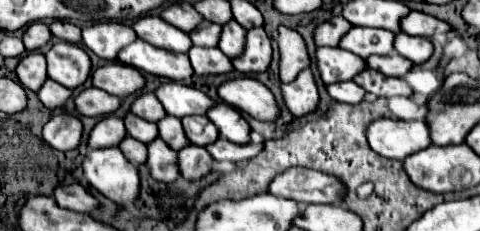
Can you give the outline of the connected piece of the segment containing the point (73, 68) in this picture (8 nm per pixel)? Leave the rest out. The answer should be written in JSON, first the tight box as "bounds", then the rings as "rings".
{"bounds":[46,41,90,89],"rings":[[[56,41],[46,53],[46,63],[48,77],[68,89],[76,89],[90,75],[90,57],[74,43]]]}

